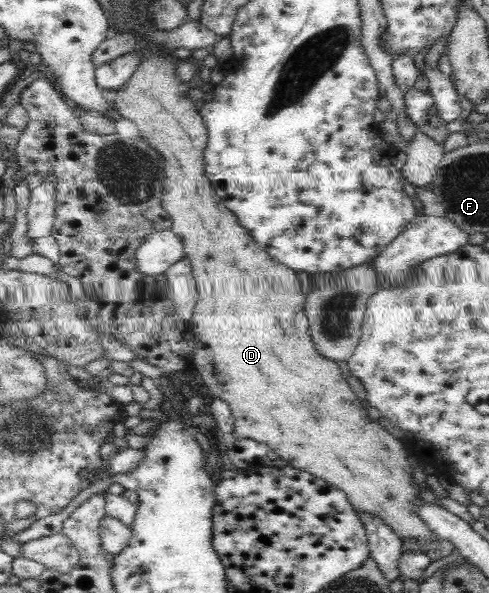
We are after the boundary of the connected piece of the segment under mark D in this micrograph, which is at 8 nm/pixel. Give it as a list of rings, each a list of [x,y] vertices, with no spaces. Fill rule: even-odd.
[[[150,50],[144,58],[144,64],[139,63],[138,70],[134,70],[134,78],[130,78],[128,84],[124,84],[122,92],[116,96],[114,100],[114,106],[116,106],[116,117],[124,116],[124,119],[129,119],[136,124],[137,128],[140,128],[140,136],[144,138],[152,138],[150,145],[156,149],[156,152],[164,154],[164,163],[166,163],[166,178],[162,180],[162,208],[166,209],[168,215],[171,218],[172,230],[182,239],[182,245],[184,245],[184,252],[191,262],[192,272],[197,284],[197,302],[194,310],[193,318],[189,322],[190,329],[194,333],[196,340],[197,350],[193,359],[193,369],[204,378],[206,388],[212,393],[214,398],[223,400],[231,410],[235,420],[235,428],[233,436],[241,438],[251,438],[256,442],[262,442],[266,444],[269,450],[274,451],[278,454],[278,458],[286,464],[288,467],[294,467],[298,470],[304,470],[308,474],[314,475],[316,478],[325,479],[332,486],[336,486],[338,490],[341,490],[348,499],[348,502],[352,505],[352,508],[358,512],[364,512],[369,514],[372,518],[377,518],[380,522],[383,522],[400,540],[401,542],[408,542],[408,540],[414,540],[419,546],[425,547],[426,550],[432,550],[432,547],[438,542],[441,542],[441,538],[436,533],[431,532],[430,527],[426,526],[426,521],[422,521],[422,517],[418,516],[418,513],[414,512],[414,506],[416,502],[421,500],[420,489],[414,480],[414,471],[409,460],[409,455],[406,453],[406,448],[400,439],[396,439],[390,432],[386,431],[378,421],[372,420],[368,417],[368,413],[362,401],[356,397],[356,394],[352,391],[351,386],[347,382],[346,378],[343,378],[342,372],[338,367],[338,363],[330,361],[328,358],[322,357],[319,351],[316,349],[313,338],[310,338],[309,321],[305,314],[304,304],[306,304],[306,294],[300,292],[300,281],[296,276],[294,269],[288,268],[286,265],[276,262],[265,250],[253,241],[250,233],[242,228],[237,221],[237,218],[219,202],[218,195],[214,192],[210,181],[206,178],[205,168],[203,165],[203,148],[206,144],[207,132],[205,126],[200,120],[198,114],[194,114],[192,110],[192,104],[188,98],[185,98],[185,92],[188,91],[188,86],[178,86],[178,80],[174,78],[176,74],[176,66],[172,64],[170,58],[162,56],[160,52],[154,52]]]

